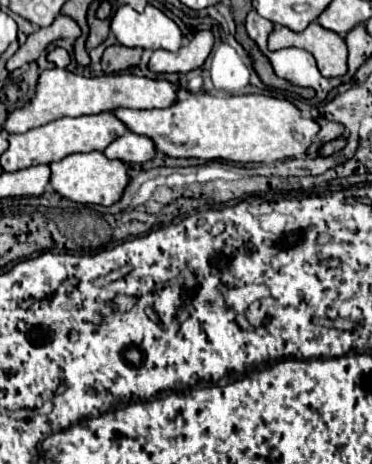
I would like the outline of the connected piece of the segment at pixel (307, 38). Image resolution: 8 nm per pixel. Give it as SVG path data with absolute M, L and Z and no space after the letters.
M312 22L304 32L292 32L284 26L276 26L268 38L268 50L280 50L290 46L308 50L316 58L320 74L324 78L344 76L348 72L348 48L344 38L340 38L336 32L322 28L318 22Z

